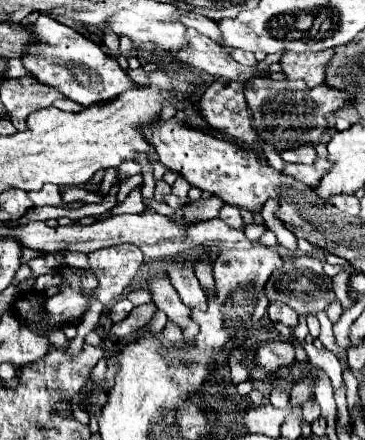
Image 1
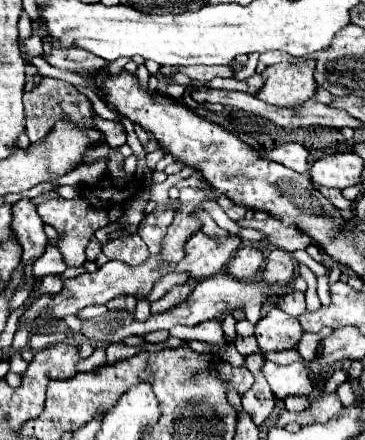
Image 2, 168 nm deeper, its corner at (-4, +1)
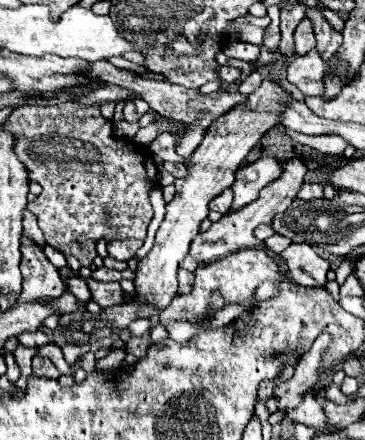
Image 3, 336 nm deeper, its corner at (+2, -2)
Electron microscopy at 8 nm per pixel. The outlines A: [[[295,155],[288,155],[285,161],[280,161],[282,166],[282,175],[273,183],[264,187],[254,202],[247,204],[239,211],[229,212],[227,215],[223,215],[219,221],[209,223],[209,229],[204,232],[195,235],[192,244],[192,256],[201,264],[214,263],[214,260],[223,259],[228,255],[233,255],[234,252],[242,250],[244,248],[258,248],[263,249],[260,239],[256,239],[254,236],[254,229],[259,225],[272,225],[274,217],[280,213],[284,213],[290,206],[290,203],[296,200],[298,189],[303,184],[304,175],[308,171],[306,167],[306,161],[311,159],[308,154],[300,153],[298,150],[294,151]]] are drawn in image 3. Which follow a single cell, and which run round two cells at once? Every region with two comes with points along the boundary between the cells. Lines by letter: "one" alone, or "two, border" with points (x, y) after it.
A: one

